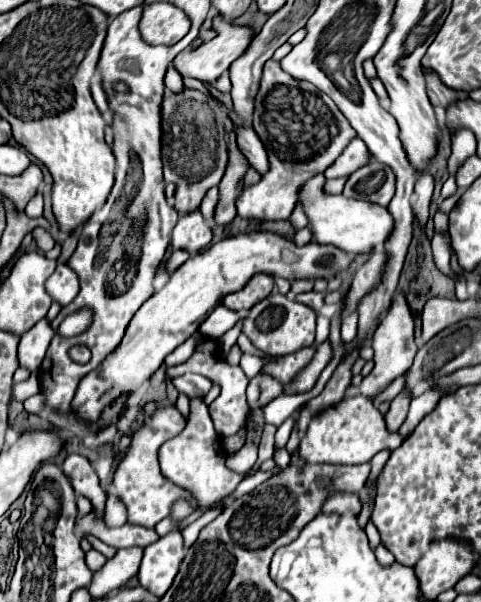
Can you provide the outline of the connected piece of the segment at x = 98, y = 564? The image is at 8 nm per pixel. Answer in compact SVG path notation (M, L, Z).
M91 548L91 550L87 552L87 566L89 566L91 572L97 572L99 568L103 568L105 562L107 562L107 558L105 558L101 552L97 552L95 548Z

